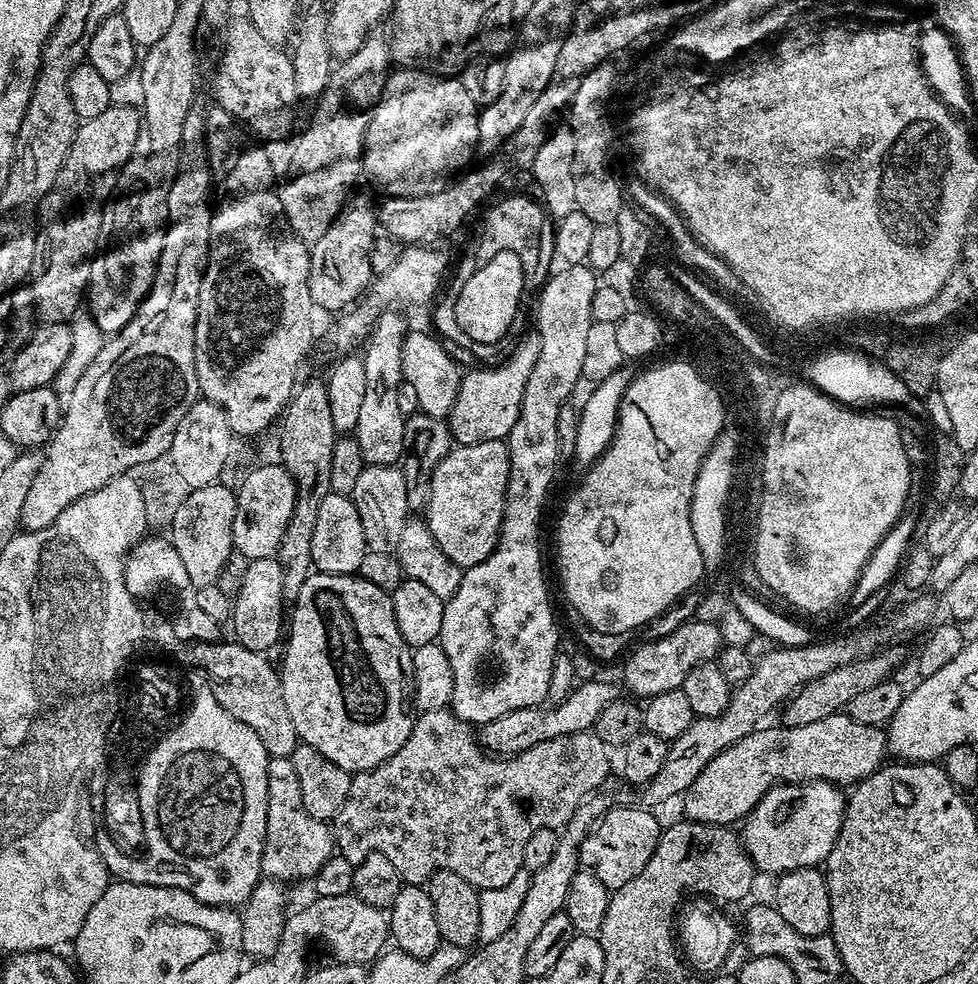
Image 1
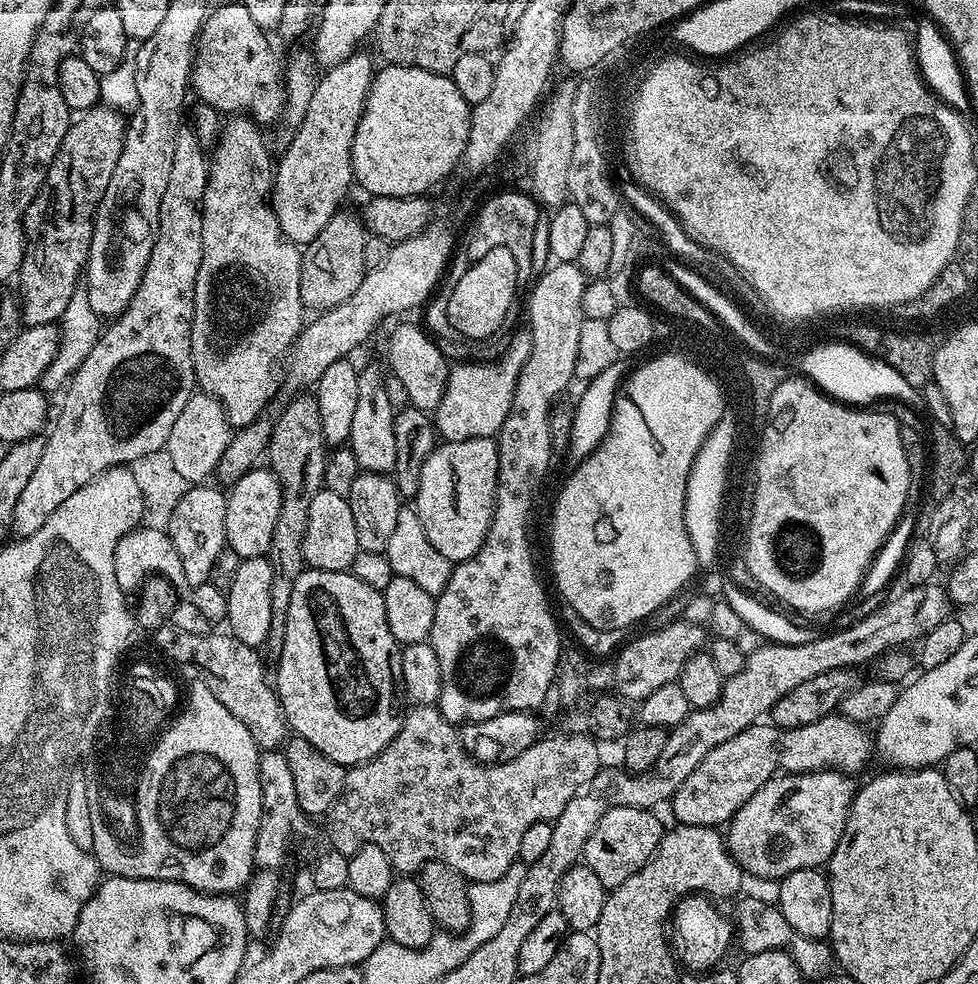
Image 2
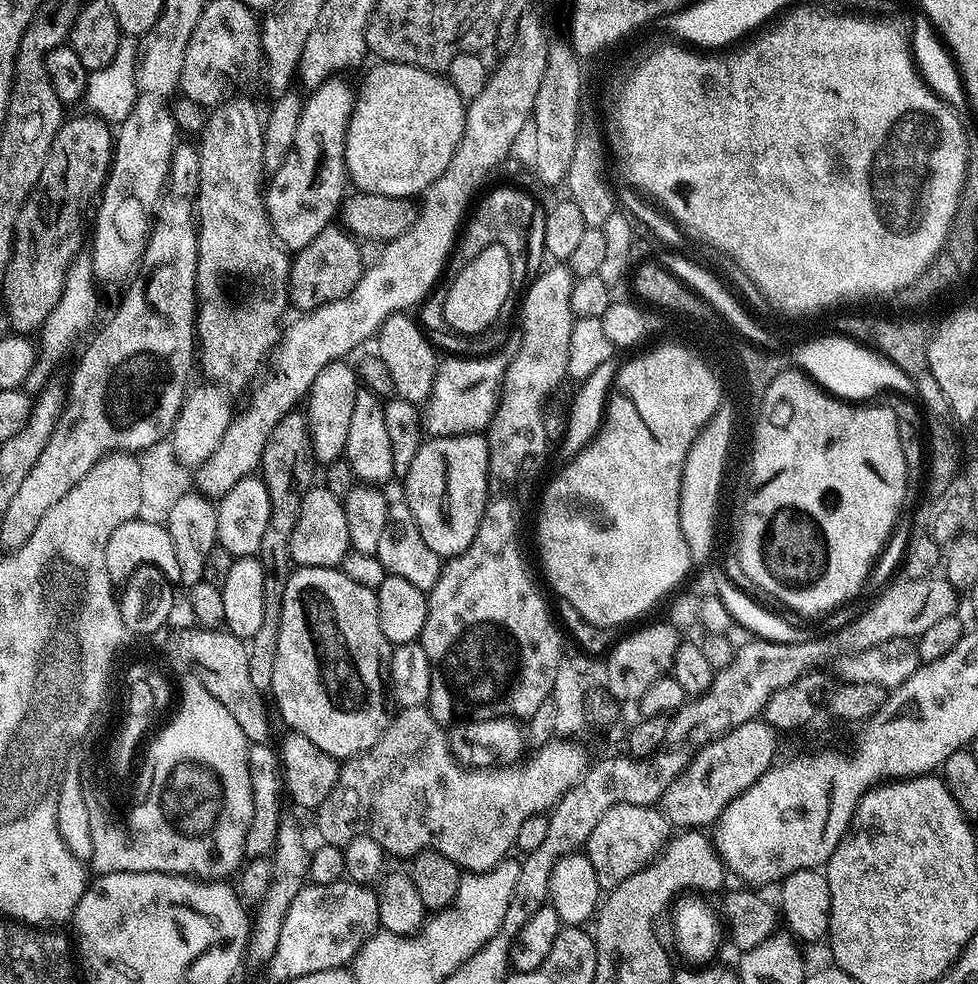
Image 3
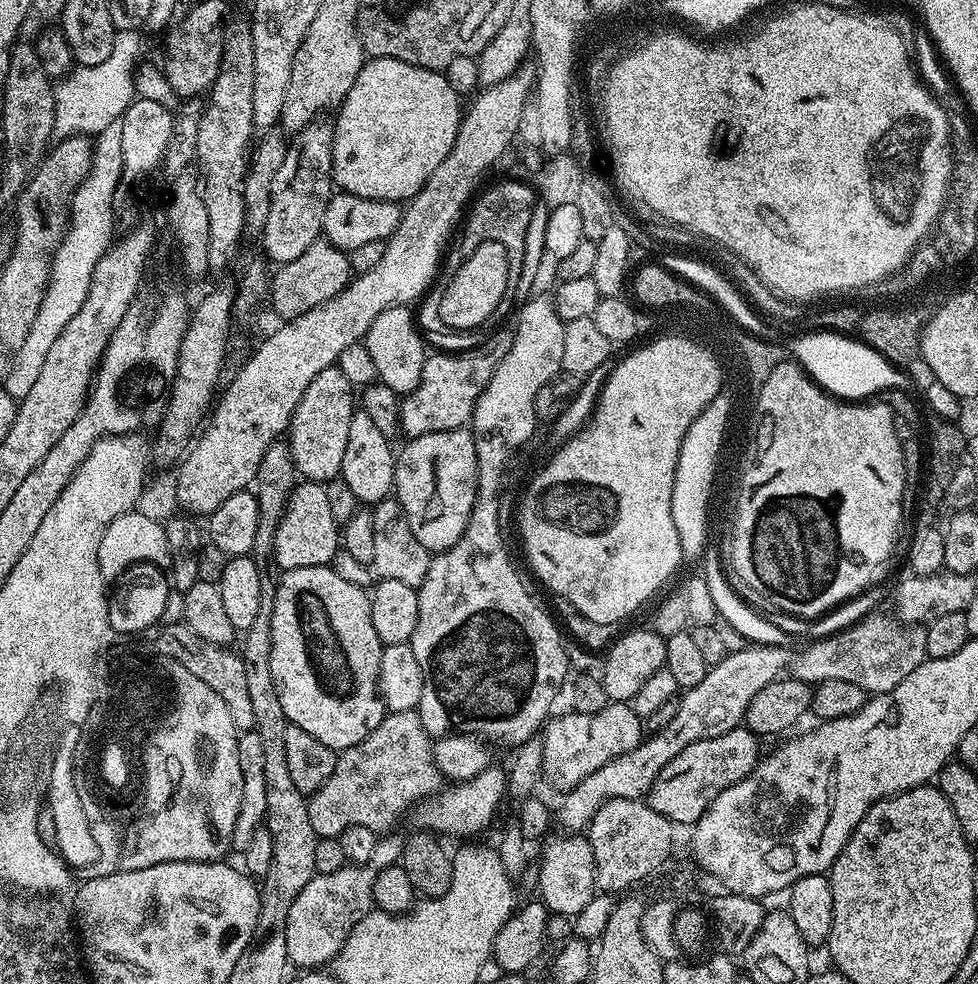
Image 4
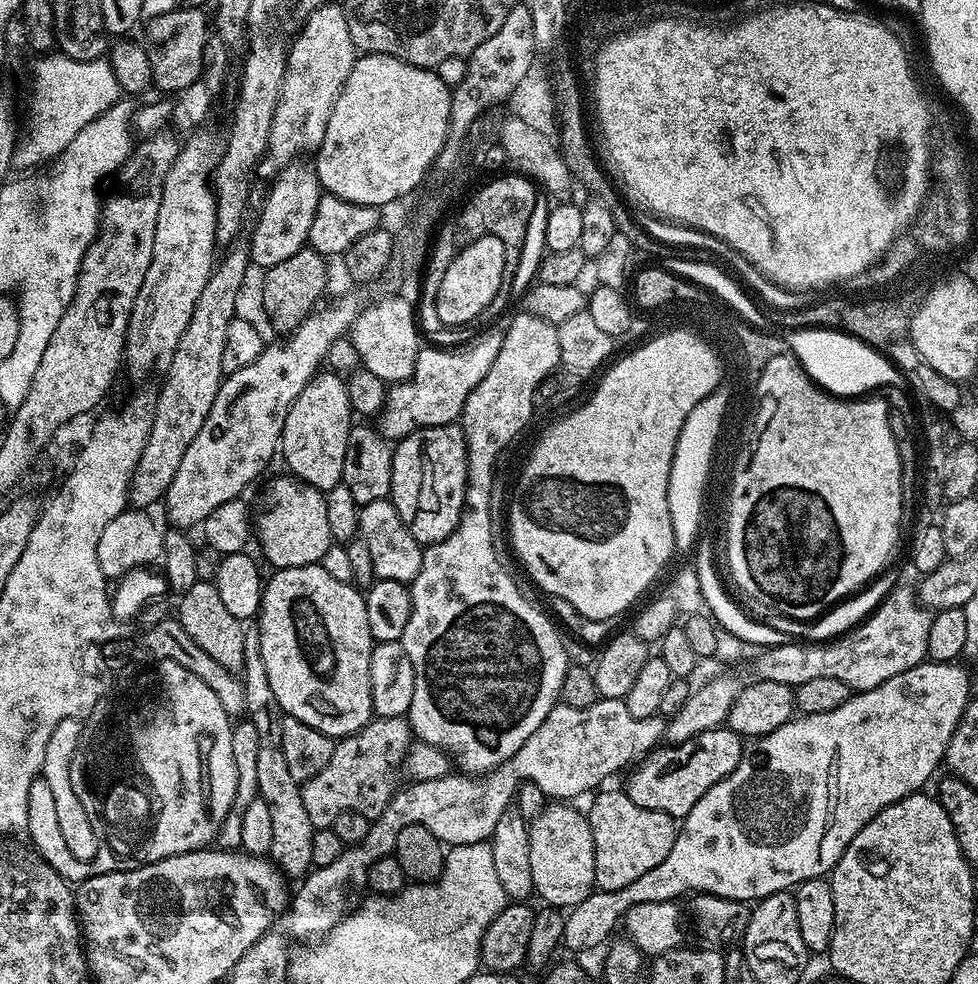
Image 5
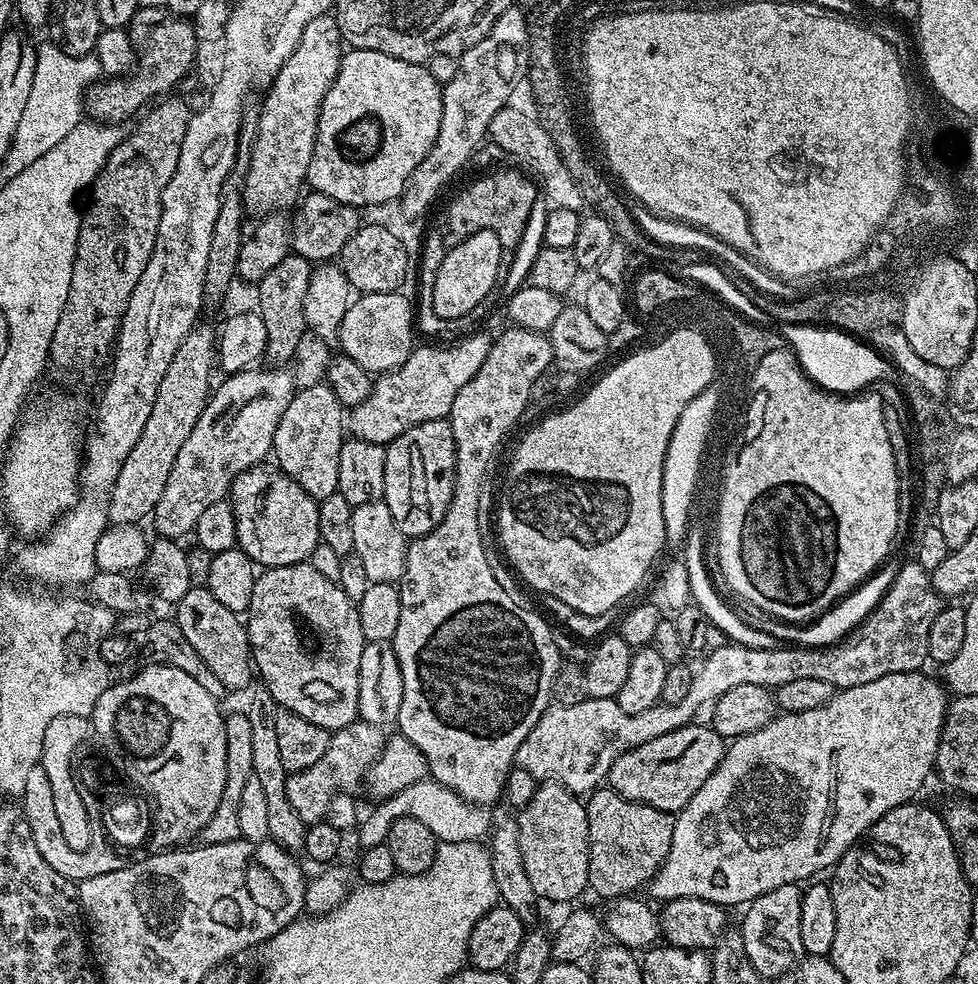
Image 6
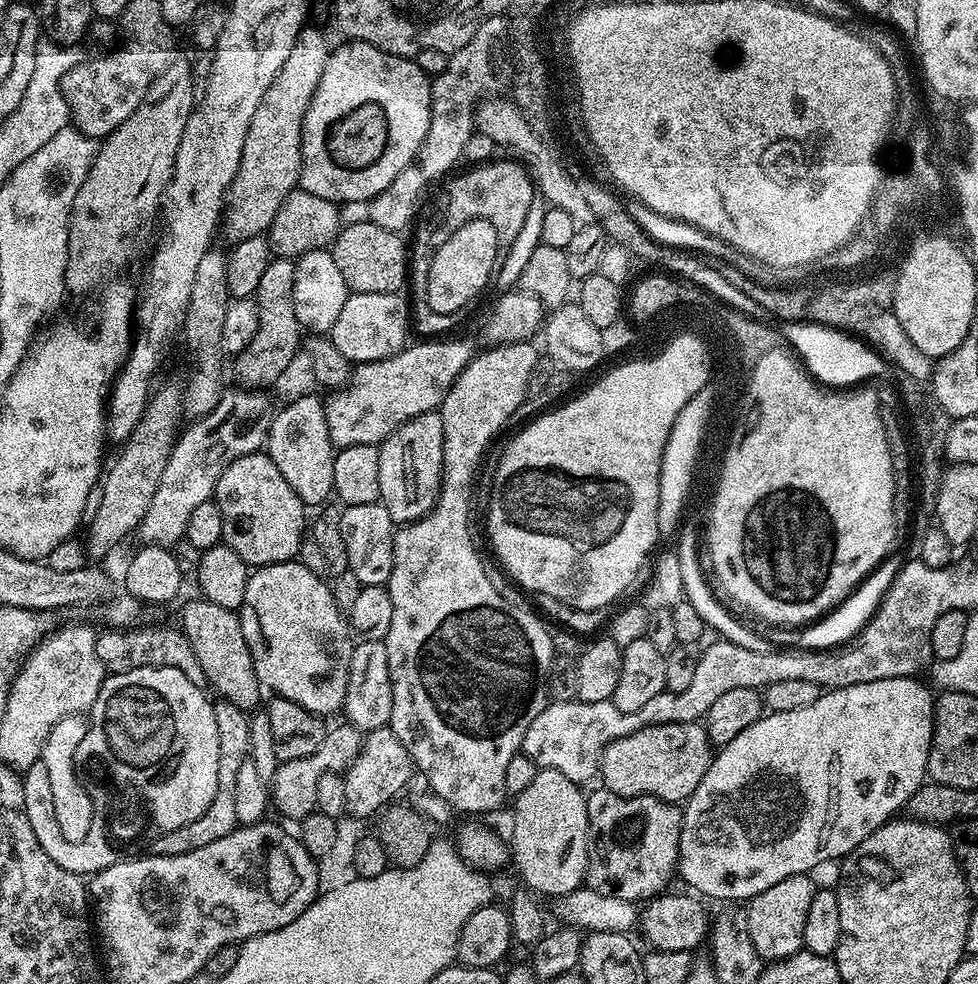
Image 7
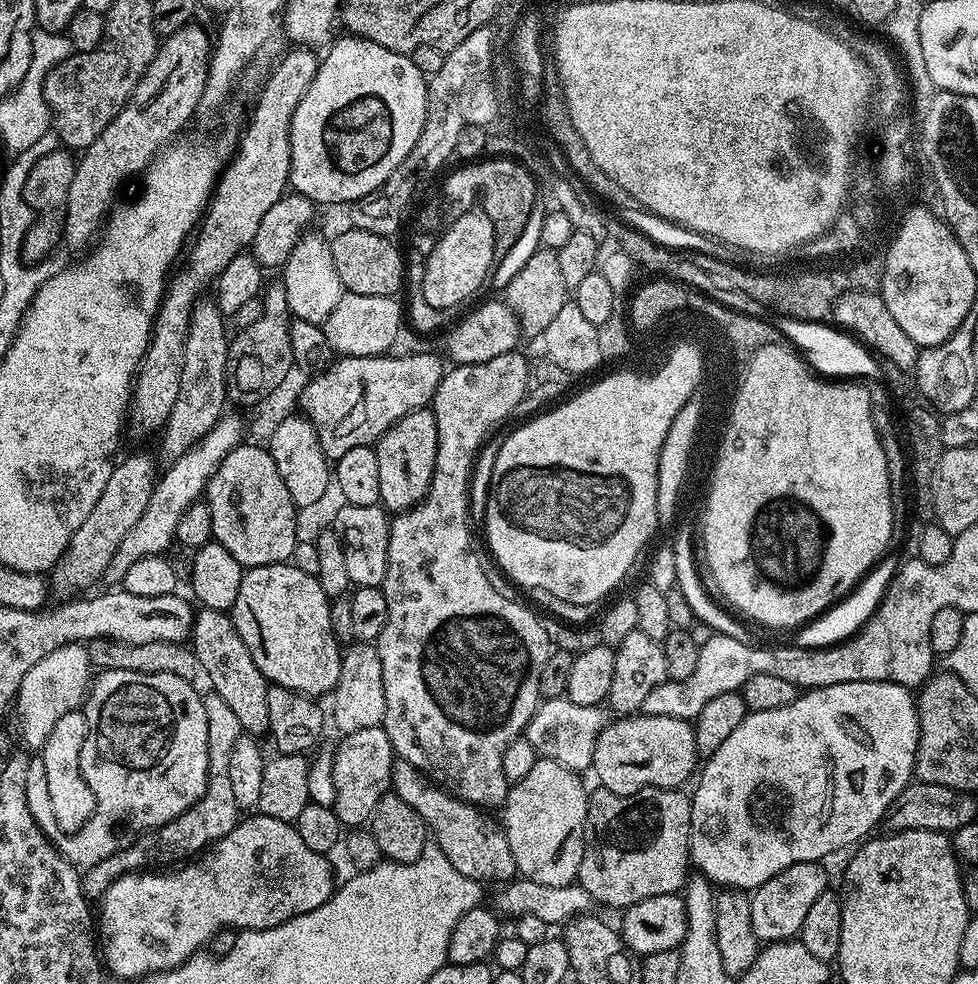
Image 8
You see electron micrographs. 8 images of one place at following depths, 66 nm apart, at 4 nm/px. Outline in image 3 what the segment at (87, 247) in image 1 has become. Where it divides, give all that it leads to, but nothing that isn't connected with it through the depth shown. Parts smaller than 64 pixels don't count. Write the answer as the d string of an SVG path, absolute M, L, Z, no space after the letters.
M83 115L65 119L58 134L54 134L42 174L18 210L12 257L2 272L2 306L8 312L11 331L16 334L39 333L54 306L58 306L68 267L84 240L84 203L103 189L112 166L113 129L97 115Z

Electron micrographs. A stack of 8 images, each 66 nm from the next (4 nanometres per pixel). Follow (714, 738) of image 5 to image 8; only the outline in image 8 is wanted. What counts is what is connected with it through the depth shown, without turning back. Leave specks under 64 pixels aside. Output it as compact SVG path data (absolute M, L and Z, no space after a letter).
M643 714L622 716L613 721L613 724L612 721L605 723L594 746L591 771L600 779L597 780L599 787L625 796L643 788L680 788L688 779L693 779L698 757L689 721Z

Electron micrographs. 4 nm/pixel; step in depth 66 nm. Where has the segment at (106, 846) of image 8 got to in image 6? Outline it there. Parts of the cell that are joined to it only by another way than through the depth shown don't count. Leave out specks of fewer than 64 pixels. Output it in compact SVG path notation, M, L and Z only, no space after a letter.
M35 764L30 770L29 777L26 778L26 786L24 787L24 795L20 802L20 807L24 812L24 817L30 825L30 834L34 837L34 846L46 862L50 864L58 874L72 881L80 883L86 878L97 877L98 874L110 873L114 871L114 864L120 860L119 853L109 849L104 856L102 854L102 846L88 846L86 851L78 852L67 846L66 842L59 835L57 818L54 812L54 800L52 800L52 788L50 788L50 779L46 775L41 764Z

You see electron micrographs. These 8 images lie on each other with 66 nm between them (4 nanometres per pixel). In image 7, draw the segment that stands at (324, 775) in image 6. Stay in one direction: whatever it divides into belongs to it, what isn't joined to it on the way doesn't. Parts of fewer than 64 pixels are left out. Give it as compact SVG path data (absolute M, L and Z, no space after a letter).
M340 722L337 728L329 727L324 733L324 744L310 758L298 758L280 762L270 781L270 804L293 822L305 820L311 812L317 811L316 795L318 778L327 772L343 773L353 758L360 752L362 733L347 722Z

